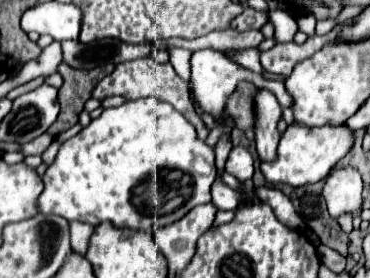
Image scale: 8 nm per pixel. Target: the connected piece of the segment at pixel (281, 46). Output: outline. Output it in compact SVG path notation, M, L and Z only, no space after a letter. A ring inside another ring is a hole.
M336 25L328 35L312 35L308 37L308 41L304 45L296 45L296 43L278 43L276 47L272 47L270 51L264 51L260 61L262 67L268 73L276 73L276 75L284 75L288 77L294 69L294 65L302 59L308 59L314 51L318 51L324 43L334 41L336 37L346 37L352 39L352 31L344 31L344 25Z

